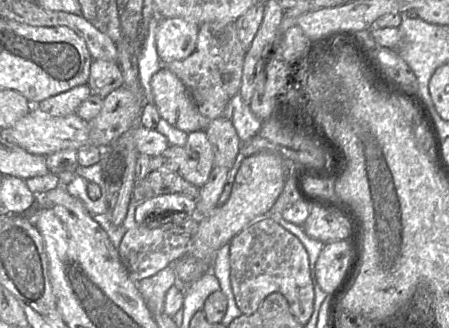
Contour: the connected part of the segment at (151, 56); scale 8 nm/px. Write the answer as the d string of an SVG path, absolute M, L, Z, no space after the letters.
M157 17L150 23L150 30L146 44L142 52L136 57L138 63L138 72L140 83L145 92L145 102L150 102L151 99L151 78L153 75L163 68L163 62L158 56L156 50L155 31L157 25Z

